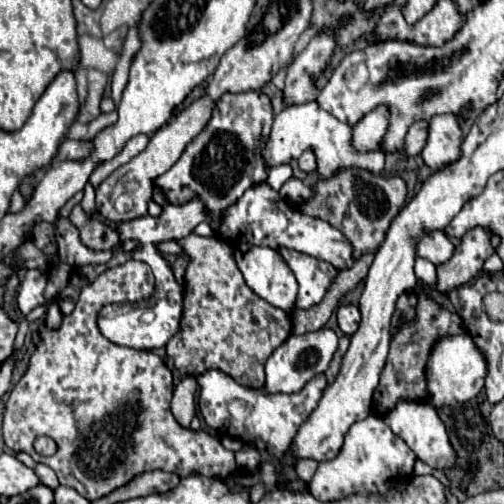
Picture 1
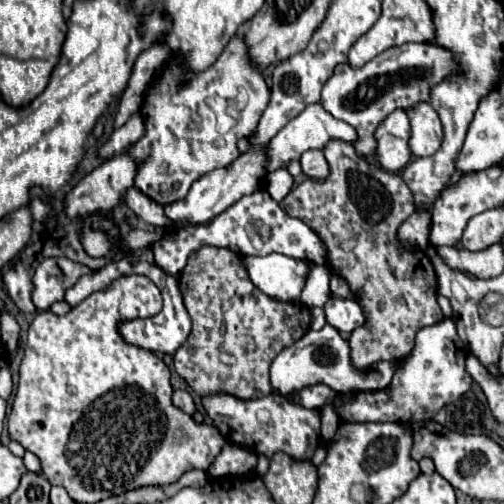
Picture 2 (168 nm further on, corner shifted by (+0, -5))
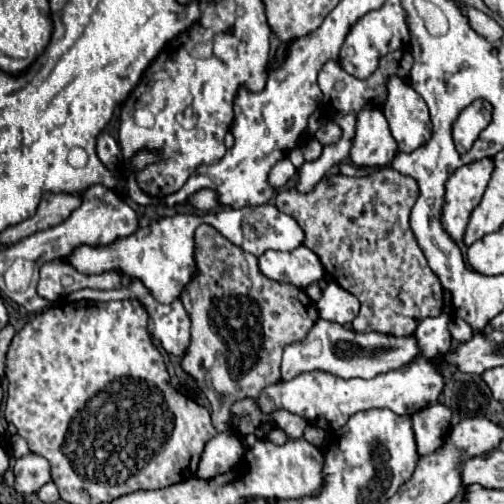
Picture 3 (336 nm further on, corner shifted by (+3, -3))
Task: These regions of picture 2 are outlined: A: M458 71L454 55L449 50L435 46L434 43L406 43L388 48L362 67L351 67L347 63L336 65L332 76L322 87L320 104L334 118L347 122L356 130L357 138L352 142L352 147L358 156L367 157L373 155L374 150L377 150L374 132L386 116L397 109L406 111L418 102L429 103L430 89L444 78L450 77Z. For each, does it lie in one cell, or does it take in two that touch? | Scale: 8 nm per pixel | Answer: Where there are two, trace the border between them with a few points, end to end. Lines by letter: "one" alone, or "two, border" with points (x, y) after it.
A: one

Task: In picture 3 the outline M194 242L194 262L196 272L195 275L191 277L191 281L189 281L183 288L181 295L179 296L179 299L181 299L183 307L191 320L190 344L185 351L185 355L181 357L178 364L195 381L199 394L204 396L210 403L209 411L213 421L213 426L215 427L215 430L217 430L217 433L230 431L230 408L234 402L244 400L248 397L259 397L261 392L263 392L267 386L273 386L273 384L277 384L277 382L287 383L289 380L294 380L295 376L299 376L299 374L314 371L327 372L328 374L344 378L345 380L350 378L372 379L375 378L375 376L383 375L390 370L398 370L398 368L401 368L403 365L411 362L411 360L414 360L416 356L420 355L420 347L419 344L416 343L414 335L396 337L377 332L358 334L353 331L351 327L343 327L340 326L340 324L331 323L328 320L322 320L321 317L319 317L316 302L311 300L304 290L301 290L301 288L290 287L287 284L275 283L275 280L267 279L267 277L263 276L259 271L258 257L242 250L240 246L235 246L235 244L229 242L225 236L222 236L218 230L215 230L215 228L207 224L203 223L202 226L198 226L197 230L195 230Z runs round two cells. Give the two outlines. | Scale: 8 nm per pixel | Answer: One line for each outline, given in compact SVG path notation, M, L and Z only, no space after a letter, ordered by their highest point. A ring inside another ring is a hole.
M204 224L198 226L194 232L194 262L195 262L195 275L191 277L186 286L181 291L179 299L183 304L186 312L191 320L190 328L190 344L185 351L185 355L181 357L178 364L180 367L195 381L196 388L201 396L204 396L210 403L210 415L213 421L213 426L217 433L227 432L231 429L230 423L230 408L234 402L244 400L248 397L259 397L261 392L267 388L267 386L273 386L280 382L280 361L285 347L289 344L296 344L299 341L303 341L304 337L307 337L307 333L313 327L316 320L319 318L318 309L316 308L316 302L311 300L307 293L301 288L290 287L287 284L275 283L275 280L267 279L259 271L258 257L253 256L249 252L242 250L240 246L229 242L225 236L222 236L215 228Z
M316 320L303 341L285 347L280 361L280 383L294 380L304 372L327 372L344 378L372 379L390 370L398 370L403 365L420 355L419 344L414 335L396 337L377 332L358 334L351 327L322 320Z

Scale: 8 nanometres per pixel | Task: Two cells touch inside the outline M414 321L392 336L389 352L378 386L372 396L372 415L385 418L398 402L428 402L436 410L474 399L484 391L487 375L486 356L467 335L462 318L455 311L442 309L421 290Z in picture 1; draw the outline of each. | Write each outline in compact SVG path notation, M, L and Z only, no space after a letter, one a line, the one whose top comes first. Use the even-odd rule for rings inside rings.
M421 290L416 291L416 294L419 299L416 317L414 321L402 326L396 336L392 336L385 367L381 372L378 386L373 392L372 415L380 418L385 418L386 414L398 405L398 402L428 402L426 366L428 366L432 348L443 337L467 334L462 318L455 311L450 308L448 308L449 311L442 309L430 297L426 297Z
M452 335L443 337L434 345L426 366L429 405L436 410L474 399L484 391L487 375L486 356L480 352L478 345L470 335Z

